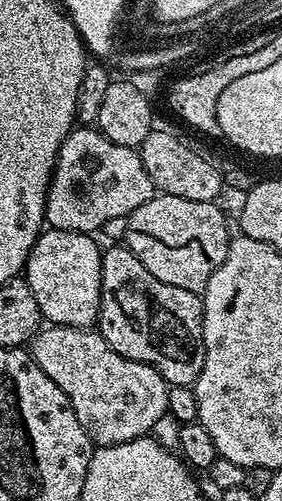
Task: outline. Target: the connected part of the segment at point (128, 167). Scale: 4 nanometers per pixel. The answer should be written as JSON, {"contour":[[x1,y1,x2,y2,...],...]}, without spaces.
{"contour":[[91,125,76,126,57,153,47,190,45,223,57,231,98,232,113,217,127,217,155,198,157,192,138,150,109,141]]}

